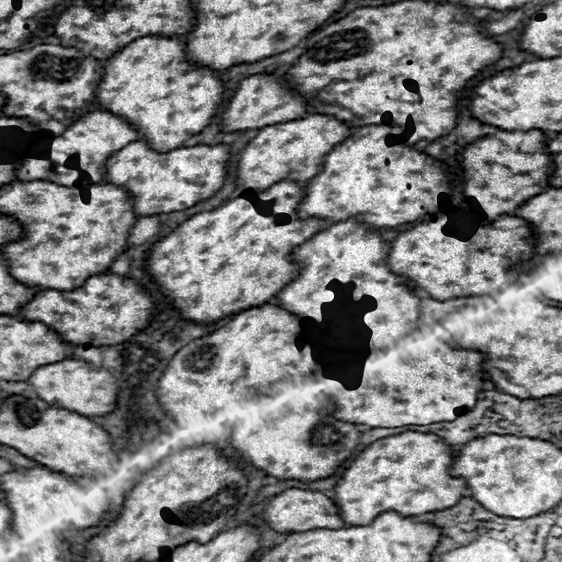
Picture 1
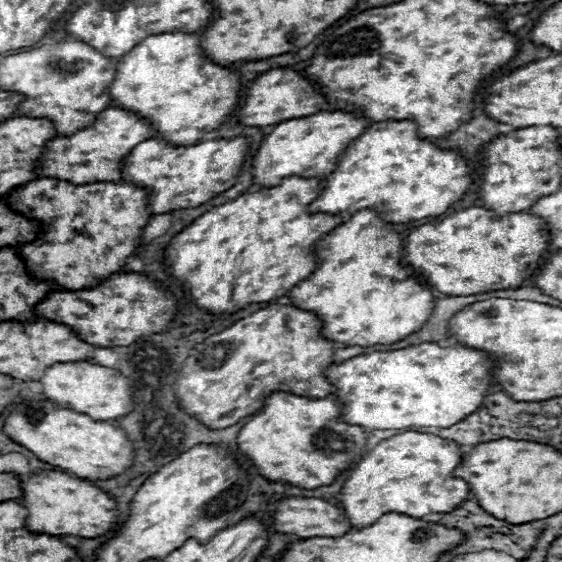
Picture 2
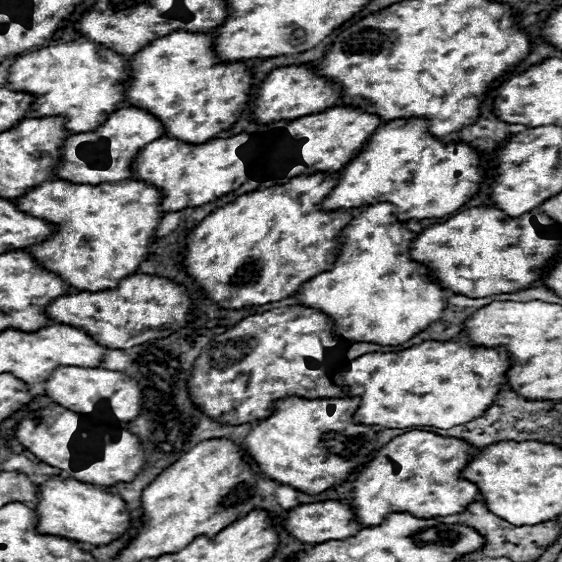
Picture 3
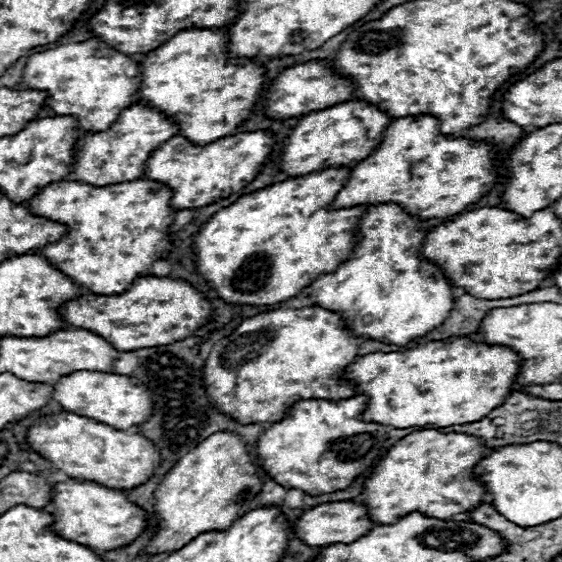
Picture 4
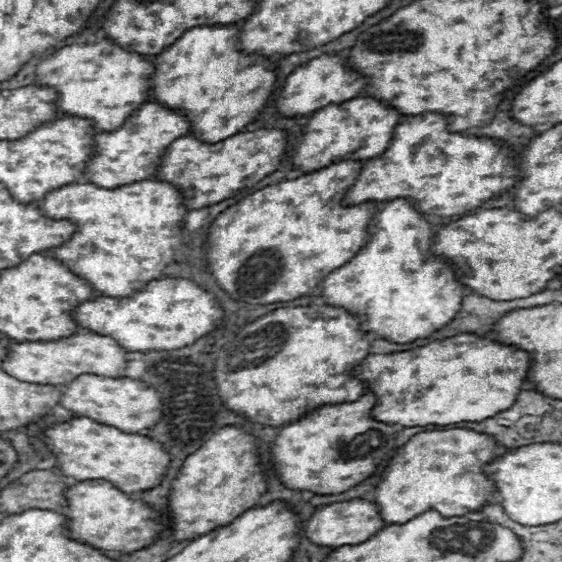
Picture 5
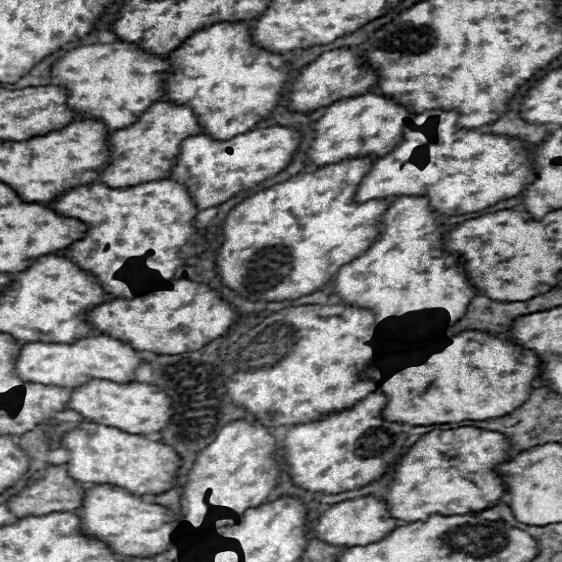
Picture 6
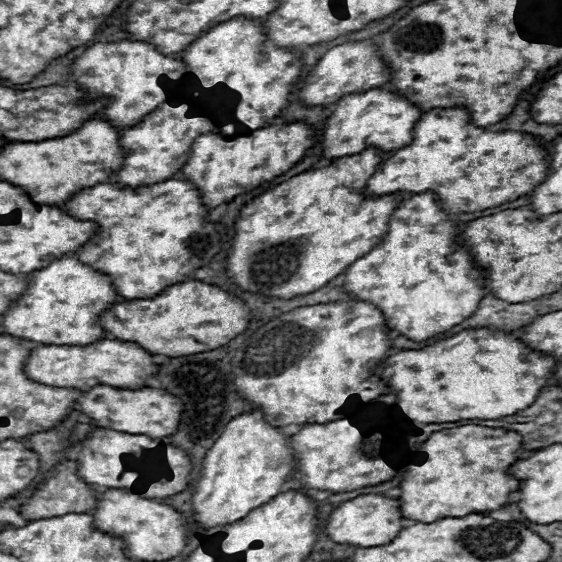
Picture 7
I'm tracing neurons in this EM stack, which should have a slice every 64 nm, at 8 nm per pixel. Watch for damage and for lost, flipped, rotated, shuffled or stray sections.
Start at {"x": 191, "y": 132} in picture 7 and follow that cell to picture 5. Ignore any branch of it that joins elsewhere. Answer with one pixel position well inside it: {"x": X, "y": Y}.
{"x": 132, "y": 154}

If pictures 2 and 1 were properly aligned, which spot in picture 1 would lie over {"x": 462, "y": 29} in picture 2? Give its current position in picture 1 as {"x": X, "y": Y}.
{"x": 458, "y": 31}

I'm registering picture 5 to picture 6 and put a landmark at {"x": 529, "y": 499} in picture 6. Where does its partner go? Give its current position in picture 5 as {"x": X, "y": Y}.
{"x": 529, "y": 499}

